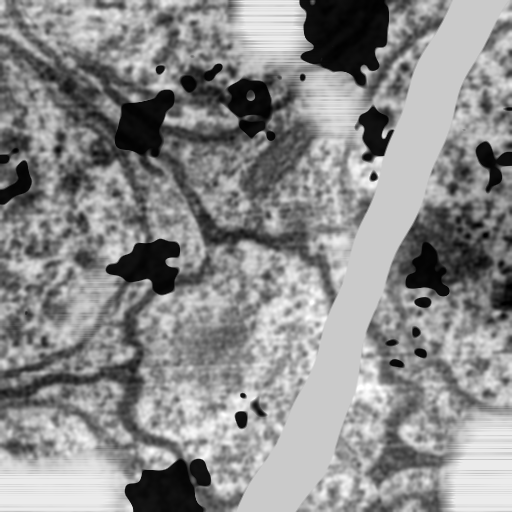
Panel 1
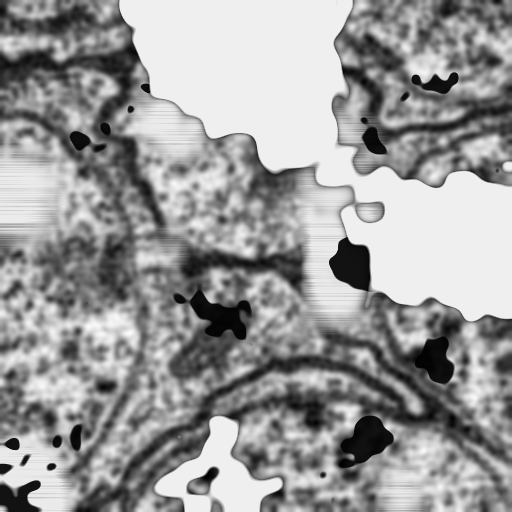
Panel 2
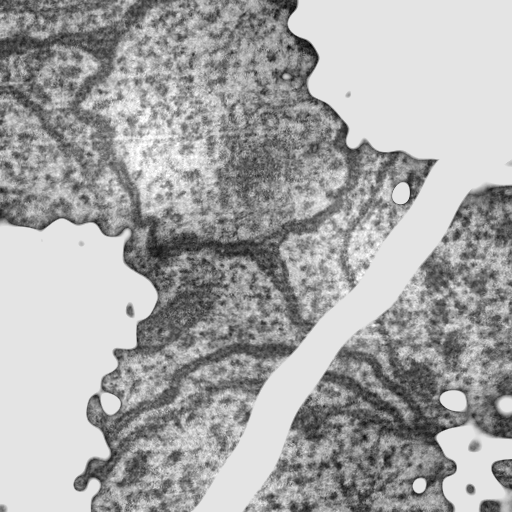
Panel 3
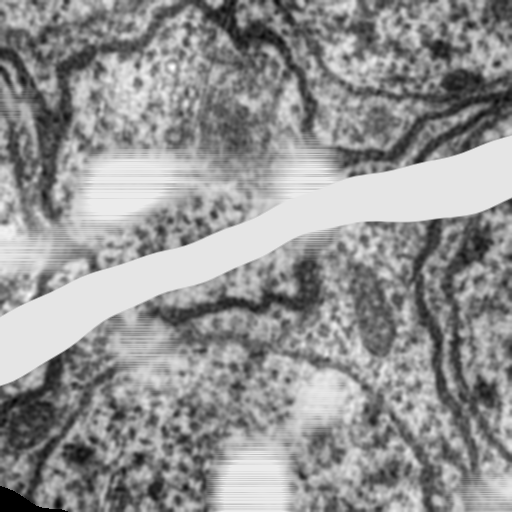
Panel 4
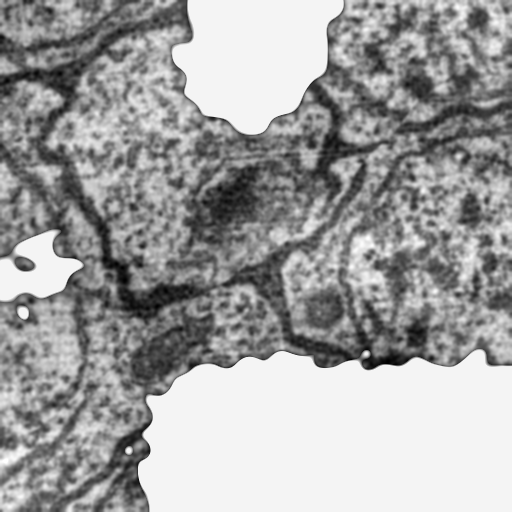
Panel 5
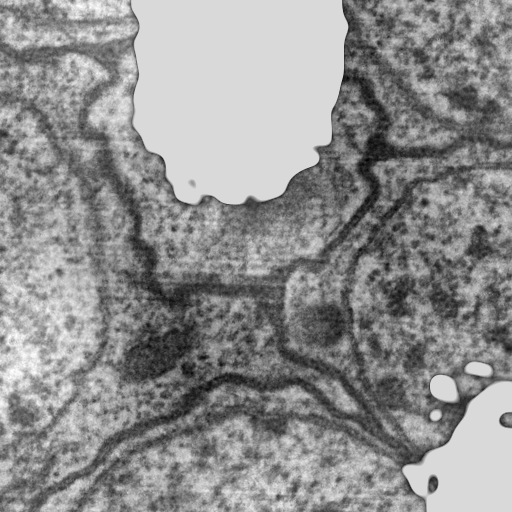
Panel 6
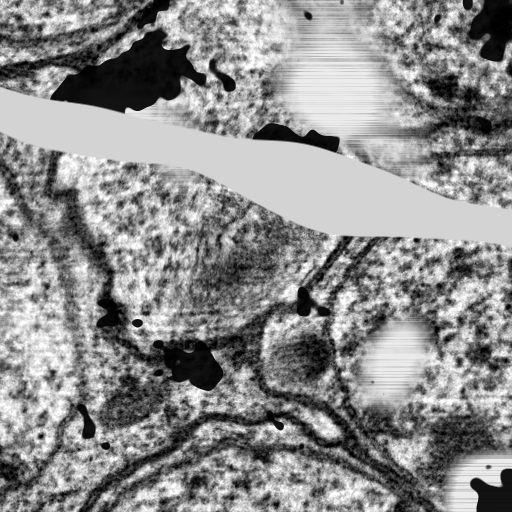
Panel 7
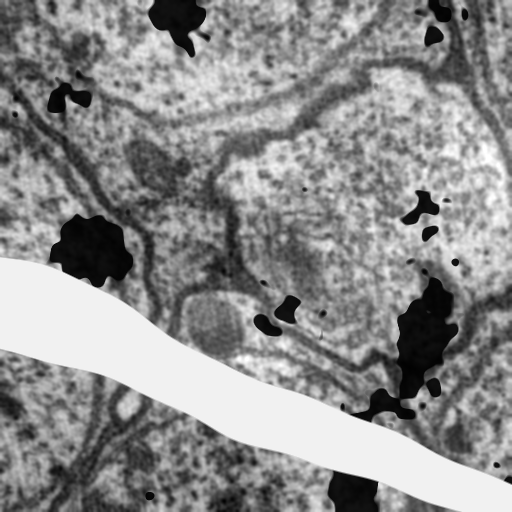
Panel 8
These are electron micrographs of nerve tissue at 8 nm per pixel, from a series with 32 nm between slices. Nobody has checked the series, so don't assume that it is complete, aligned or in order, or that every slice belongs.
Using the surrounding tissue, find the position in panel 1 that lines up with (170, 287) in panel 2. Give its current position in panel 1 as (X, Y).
(319, 211)

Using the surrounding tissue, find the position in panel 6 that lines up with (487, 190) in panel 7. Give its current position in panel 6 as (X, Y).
(502, 203)

